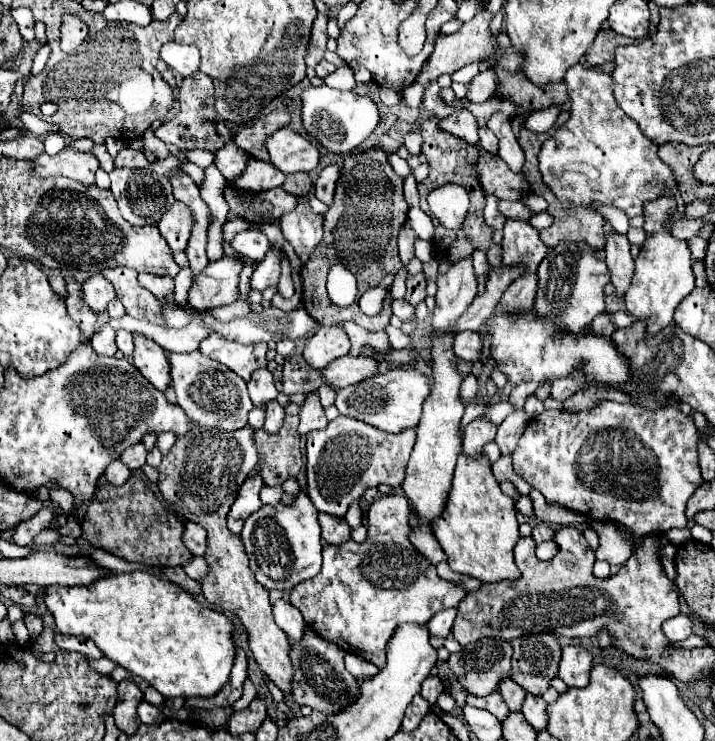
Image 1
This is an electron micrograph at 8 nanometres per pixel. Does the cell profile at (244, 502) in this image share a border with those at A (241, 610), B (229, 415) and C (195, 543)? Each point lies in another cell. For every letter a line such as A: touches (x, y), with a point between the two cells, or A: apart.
A: touches (230, 507)
B: apart
C: apart

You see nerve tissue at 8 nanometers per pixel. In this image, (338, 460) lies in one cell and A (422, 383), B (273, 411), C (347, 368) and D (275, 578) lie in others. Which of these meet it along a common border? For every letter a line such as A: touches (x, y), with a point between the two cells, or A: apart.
A: touches (375, 426)
B: apart
C: apart
D: touches (311, 502)

